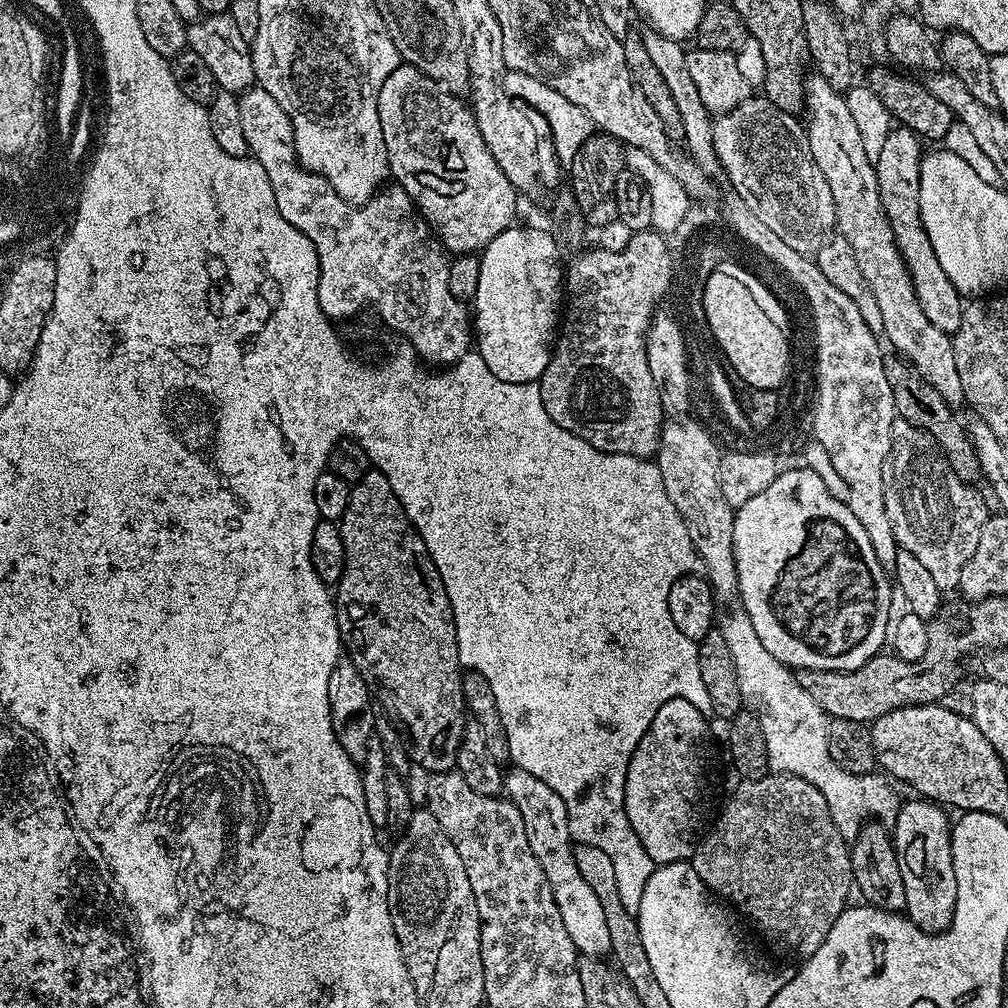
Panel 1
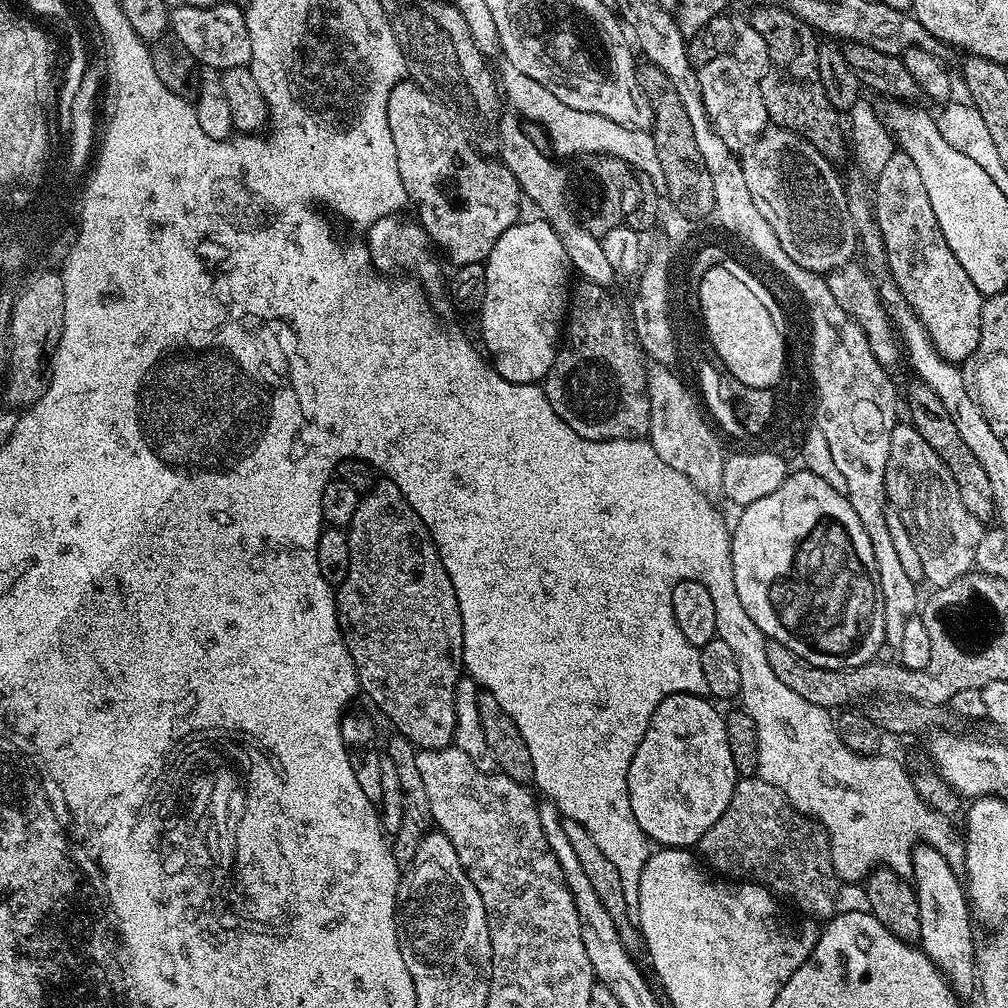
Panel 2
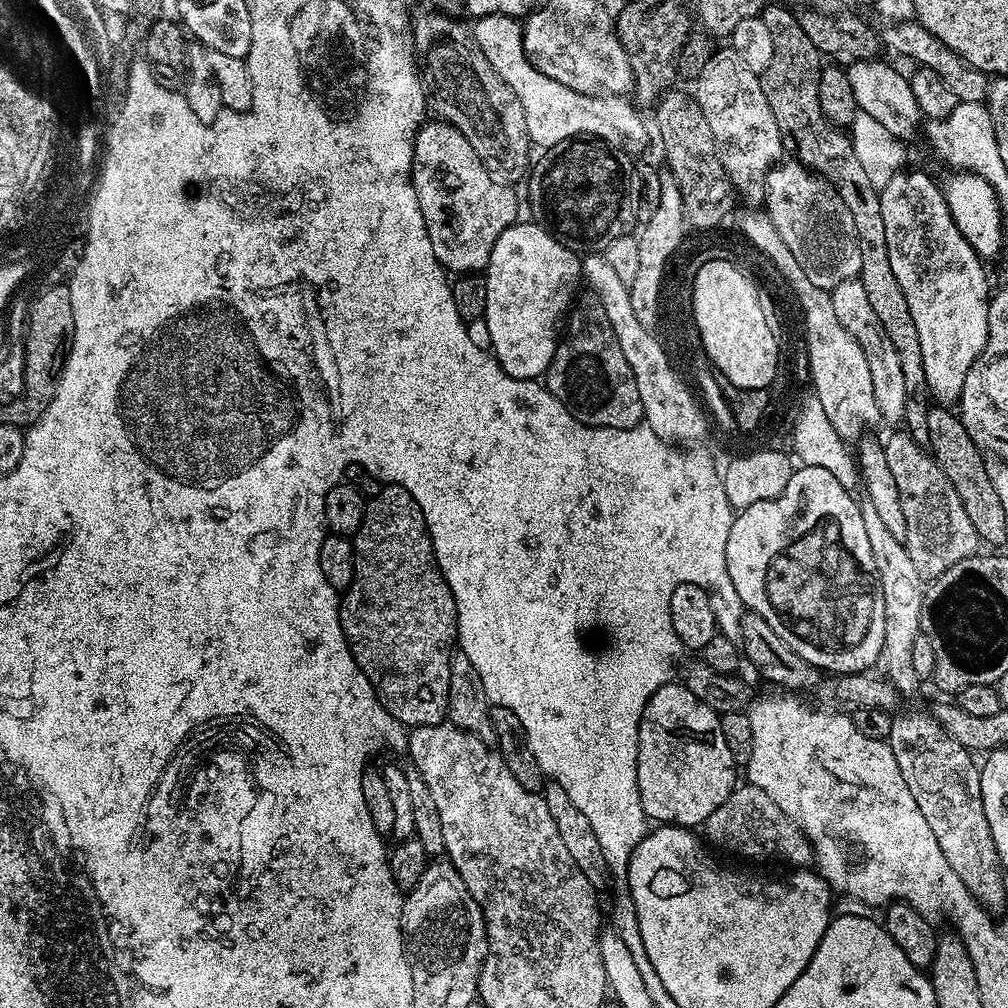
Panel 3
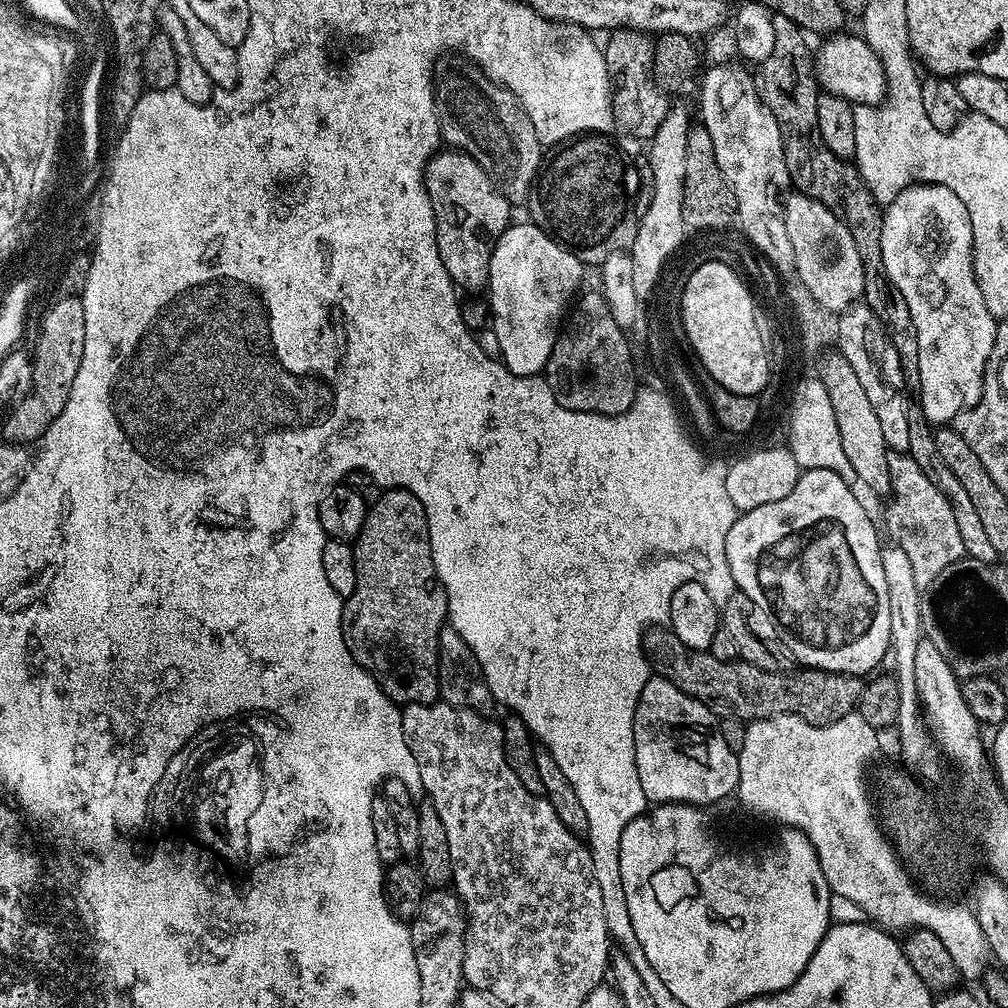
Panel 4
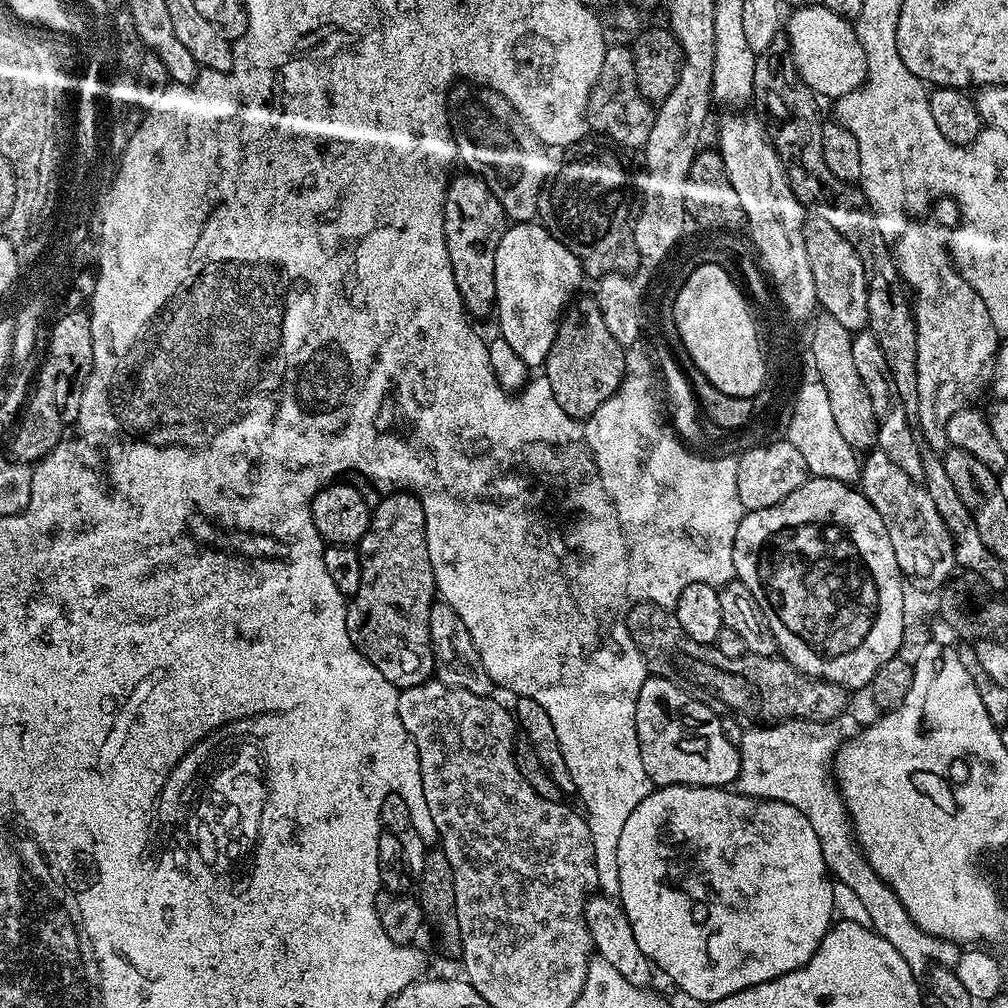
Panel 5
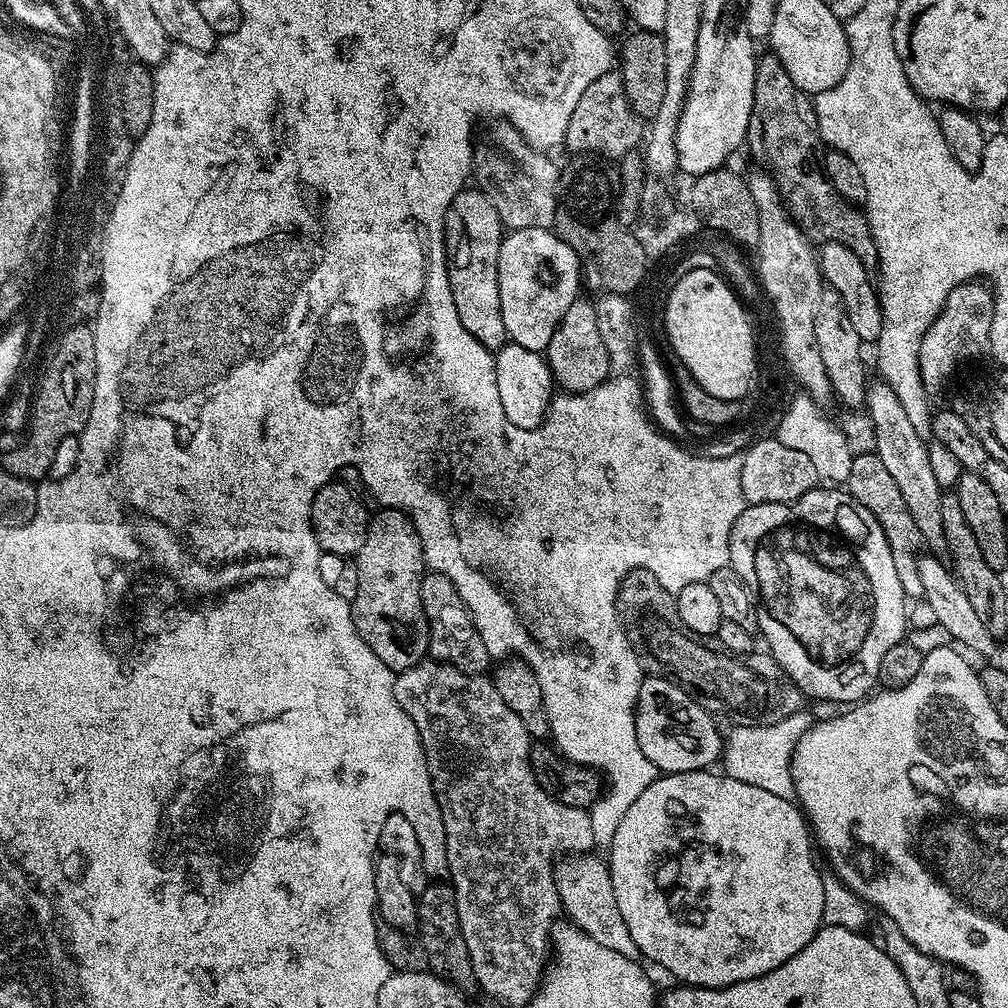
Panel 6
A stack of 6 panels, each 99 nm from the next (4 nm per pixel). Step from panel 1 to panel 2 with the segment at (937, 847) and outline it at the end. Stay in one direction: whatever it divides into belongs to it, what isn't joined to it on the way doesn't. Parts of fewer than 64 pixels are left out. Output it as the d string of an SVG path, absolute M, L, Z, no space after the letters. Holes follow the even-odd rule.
M921 842L912 849L910 880L916 890L918 918L921 918L918 947L934 962L936 969L944 973L944 979L957 997L975 997L978 992L978 940L972 937L974 913L961 877L946 862L946 858L942 858L942 854L934 850L934 846Z

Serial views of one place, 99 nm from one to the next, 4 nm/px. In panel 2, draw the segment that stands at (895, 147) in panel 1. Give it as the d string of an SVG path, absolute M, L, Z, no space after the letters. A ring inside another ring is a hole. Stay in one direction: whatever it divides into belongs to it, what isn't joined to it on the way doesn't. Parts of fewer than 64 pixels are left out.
M899 150L893 151L890 159L882 166L880 175L874 178L874 184L876 188L873 187L872 190L873 211L886 246L889 275L898 290L902 290L906 302L910 302L914 314L926 328L926 334L930 336L930 342L934 342L938 354L953 362L963 362L978 344L980 315L985 297L980 295L978 286L970 282L970 274L966 274L966 270L942 238L934 210L931 209L930 198L926 195L922 178L919 177L910 156Z

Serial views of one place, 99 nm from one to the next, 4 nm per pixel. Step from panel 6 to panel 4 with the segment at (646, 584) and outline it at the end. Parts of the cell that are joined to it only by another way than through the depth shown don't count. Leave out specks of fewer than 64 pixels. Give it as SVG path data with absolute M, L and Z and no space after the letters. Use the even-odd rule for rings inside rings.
M653 626L644 633L644 655L648 657L651 671L668 680L678 690L690 694L698 702L706 705L718 718L731 718L741 722L769 720L771 716L800 716L811 724L838 722L846 714L857 711L865 681L858 676L848 676L845 672L823 672L820 668L805 667L791 672L771 672L748 664L745 660L719 660L711 652L699 652L682 642L671 630L664 626Z

